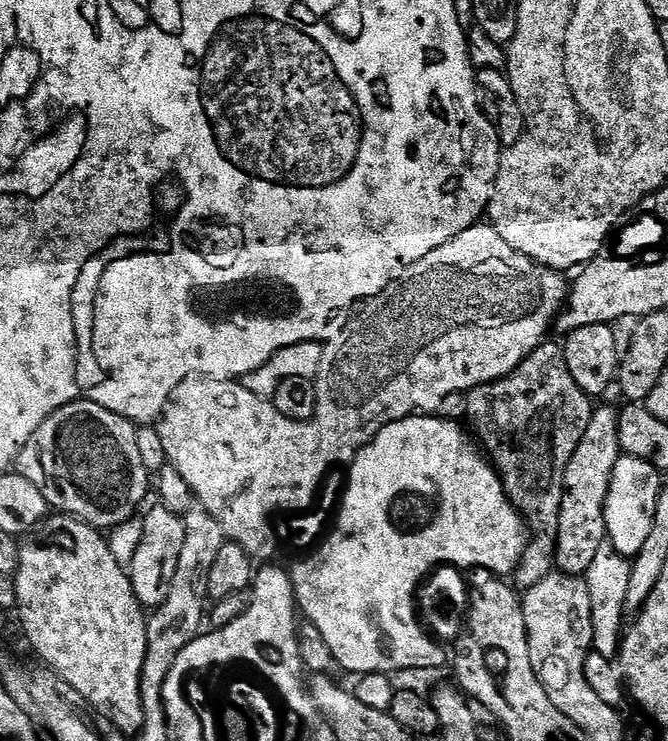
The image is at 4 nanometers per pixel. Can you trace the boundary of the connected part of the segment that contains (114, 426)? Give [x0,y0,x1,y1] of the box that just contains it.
[14,400,150,530]

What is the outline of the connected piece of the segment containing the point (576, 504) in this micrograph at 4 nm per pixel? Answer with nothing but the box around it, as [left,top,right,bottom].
[556,407,620,577]

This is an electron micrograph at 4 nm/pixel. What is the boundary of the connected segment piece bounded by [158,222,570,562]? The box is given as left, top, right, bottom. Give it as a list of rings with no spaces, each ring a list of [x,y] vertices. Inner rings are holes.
[[[477,222],[474,227],[462,230],[462,234],[458,234],[450,242],[446,242],[446,246],[438,246],[438,250],[426,254],[426,258],[422,258],[422,262],[416,264],[415,271],[416,273],[412,275],[417,274],[417,276],[409,275],[393,284],[388,291],[380,293],[378,300],[379,303],[388,304],[385,308],[376,308],[369,316],[351,321],[350,327],[343,337],[344,345],[337,350],[336,357],[332,360],[332,369],[329,372],[327,369],[323,373],[322,379],[316,384],[316,414],[312,419],[287,420],[273,406],[271,399],[258,394],[250,394],[250,390],[246,390],[243,383],[235,380],[212,380],[209,376],[185,380],[173,394],[168,407],[164,409],[164,414],[158,421],[158,429],[167,456],[167,463],[175,467],[178,474],[186,480],[186,485],[198,501],[199,507],[209,512],[218,522],[218,526],[222,526],[225,537],[231,543],[239,544],[242,551],[253,562],[269,561],[269,553],[273,552],[270,528],[276,528],[276,532],[280,532],[280,536],[284,536],[284,540],[288,540],[286,552],[298,554],[298,536],[292,536],[292,534],[298,530],[300,522],[294,524],[292,522],[294,518],[290,518],[288,512],[296,512],[301,505],[308,504],[308,500],[311,500],[312,489],[316,487],[320,474],[324,472],[328,464],[346,460],[355,451],[365,448],[388,424],[404,420],[407,416],[435,413],[436,407],[440,405],[442,398],[446,398],[446,394],[467,393],[480,384],[489,384],[491,380],[500,380],[503,376],[509,376],[538,345],[545,343],[547,336],[544,335],[547,334],[548,328],[550,332],[550,329],[555,325],[556,317],[560,315],[570,291],[569,281],[567,279],[564,281],[565,277],[561,273],[557,272],[555,268],[539,264],[537,260],[531,260],[529,256],[524,256],[521,252],[514,251],[498,234],[498,230],[488,222]]]

